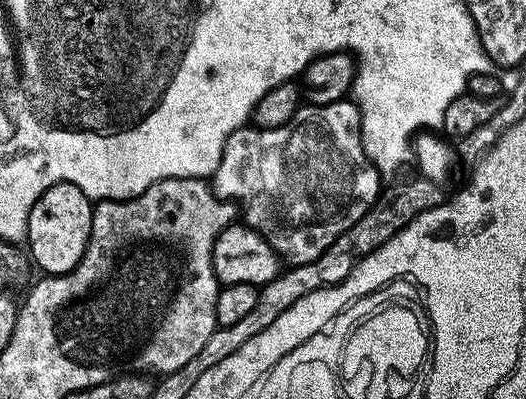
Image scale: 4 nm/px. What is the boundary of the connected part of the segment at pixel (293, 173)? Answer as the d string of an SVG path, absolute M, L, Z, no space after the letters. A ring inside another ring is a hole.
M341 101L330 105L322 105L321 107L301 106L294 113L292 119L280 128L259 130L252 125L241 127L239 131L234 132L226 141L224 152L222 153L222 161L218 165L214 176L214 190L221 199L235 201L242 212L243 222L251 227L252 230L257 231L278 255L287 260L289 264L295 265L298 263L309 263L317 259L322 252L330 249L330 245L334 245L334 241L338 241L338 237L342 237L342 233L346 233L346 229L350 229L350 225L354 225L354 221L362 218L376 203L376 199L382 190L382 180L379 169L372 164L364 152L362 137L360 136L360 108L356 106L355 102Z

